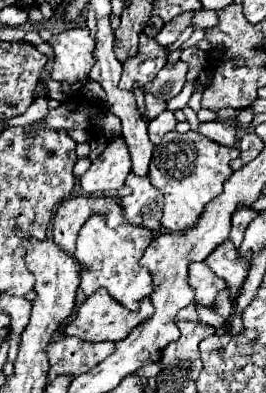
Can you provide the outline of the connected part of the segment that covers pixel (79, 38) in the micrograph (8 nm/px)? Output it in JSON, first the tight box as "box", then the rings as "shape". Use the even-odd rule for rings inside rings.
{"box":[48,28,94,84],"shape":[[[72,28],[72,30],[64,30],[60,34],[54,34],[48,44],[54,48],[54,66],[52,66],[52,72],[50,76],[54,80],[60,80],[60,82],[68,82],[68,84],[76,84],[80,82],[84,76],[88,76],[90,72],[90,64],[94,64],[94,38],[90,36],[90,32],[86,32],[86,28]]]}

